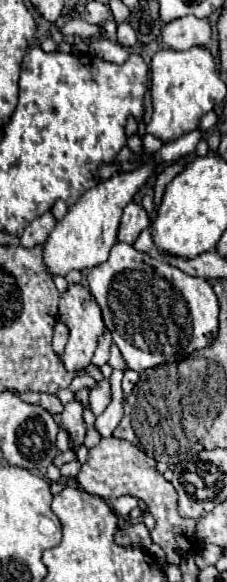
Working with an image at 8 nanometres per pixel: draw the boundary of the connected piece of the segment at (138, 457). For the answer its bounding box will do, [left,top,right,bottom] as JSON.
[76,438,196,566]

